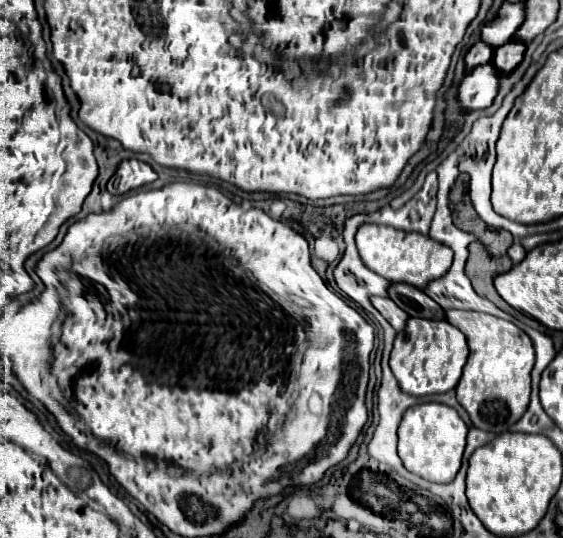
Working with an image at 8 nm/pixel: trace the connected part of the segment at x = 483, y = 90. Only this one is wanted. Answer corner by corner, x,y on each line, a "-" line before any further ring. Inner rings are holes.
491,63
483,67
475,67
473,73
469,73
459,89
457,89
457,101
463,113
475,111
475,109
485,109
493,103
493,97
497,95
499,87
499,71

